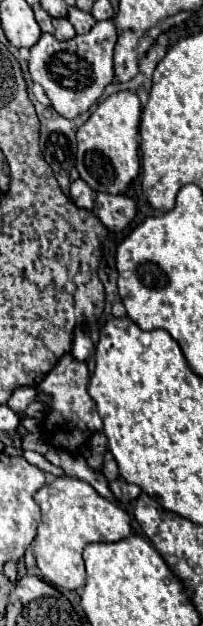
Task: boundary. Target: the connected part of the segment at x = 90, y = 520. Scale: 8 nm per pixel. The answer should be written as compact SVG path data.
M58 477L36 493L36 503L42 511L36 539L32 543L34 557L42 577L56 587L80 589L86 583L82 551L88 543L120 541L132 533L130 517L116 503L100 497L86 481L74 477Z

